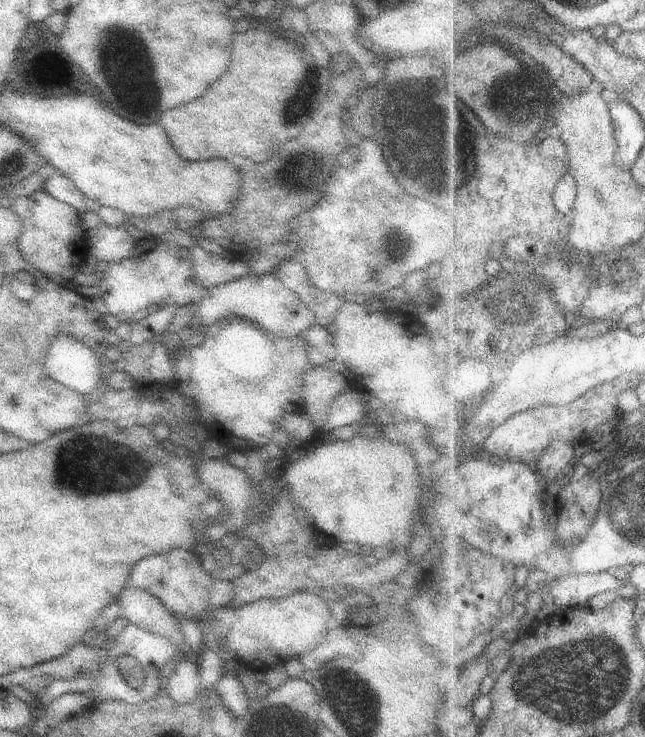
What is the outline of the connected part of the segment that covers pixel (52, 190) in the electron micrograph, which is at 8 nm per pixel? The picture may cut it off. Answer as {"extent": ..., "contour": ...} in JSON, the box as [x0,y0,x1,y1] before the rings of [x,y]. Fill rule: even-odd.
{"extent":[36,164,100,213],"contour":[[[42,164],[40,168],[36,168],[36,174],[44,178],[44,186],[42,190],[46,190],[46,194],[54,196],[54,199],[60,200],[79,213],[98,212],[100,204],[92,198],[88,198],[76,188],[76,184],[62,174],[62,170],[54,168],[52,164]]]}

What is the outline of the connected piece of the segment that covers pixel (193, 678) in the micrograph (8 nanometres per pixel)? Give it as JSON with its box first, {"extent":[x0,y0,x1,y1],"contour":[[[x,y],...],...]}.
{"extent":[166,656,202,704],"contour":[[[181,656],[176,662],[176,668],[167,678],[166,690],[177,704],[191,704],[202,692],[199,666],[192,657]]]}

